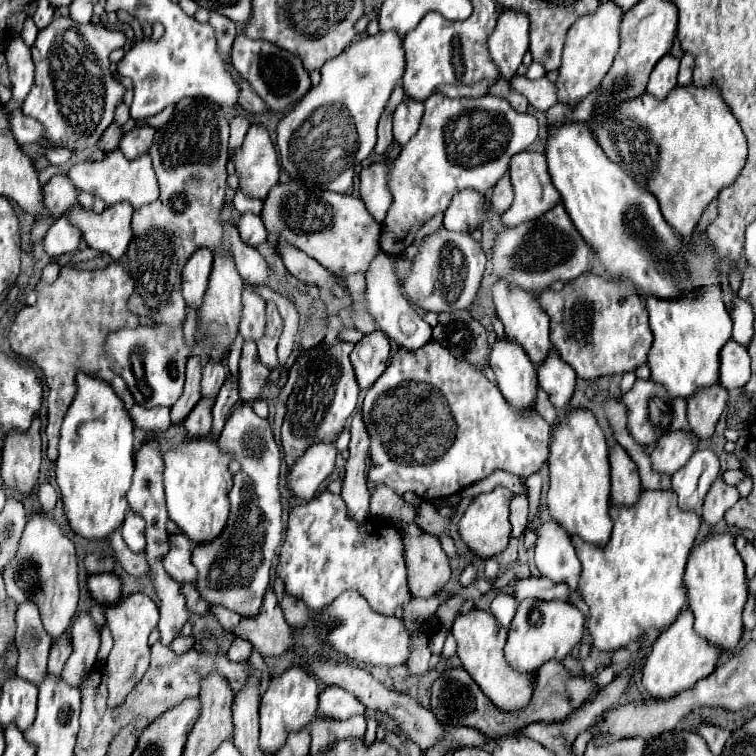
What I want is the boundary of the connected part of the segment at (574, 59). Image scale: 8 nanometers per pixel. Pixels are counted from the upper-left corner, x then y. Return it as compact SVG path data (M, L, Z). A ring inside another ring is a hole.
M608 1L602 3L594 13L580 17L568 29L562 53L562 65L558 69L558 81L556 81L560 103L576 105L582 97L586 97L592 89L600 85L618 53L618 31L622 17L624 17L622 9L614 1Z

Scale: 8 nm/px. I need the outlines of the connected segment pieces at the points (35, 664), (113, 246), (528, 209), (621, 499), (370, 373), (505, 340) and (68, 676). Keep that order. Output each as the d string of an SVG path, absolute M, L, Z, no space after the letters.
M22 603L16 613L16 649L18 649L18 665L16 675L28 679L32 683L40 683L46 675L48 651L52 647L50 635L44 633L38 609L32 603Z
M118 203L114 207L106 207L102 213L74 207L64 215L82 233L82 239L90 249L108 253L112 259L120 259L132 239L132 211L134 209L128 203Z
M522 151L512 157L510 161L510 177L512 177L512 187L514 187L514 201L510 209L506 209L500 215L500 223L504 229L518 227L520 223L534 221L542 217L542 213L550 211L554 205L560 203L560 193L552 185L552 179L546 169L546 157L544 153L534 153L534 151Z
M620 447L610 449L610 501L620 505L634 505L640 493L640 477L634 461L630 461L628 453Z
M374 331L354 345L350 361L354 365L360 389L368 389L376 383L376 379L384 373L388 365L388 355L390 355L390 343L382 331Z
M496 337L496 341L490 343L488 365L496 375L496 387L504 399L514 409L530 409L538 391L538 383L536 367L524 349L516 341L510 341L510 337Z
M88 611L76 613L70 625L70 637L74 651L64 665L62 679L78 687L86 669L92 669L92 665L96 663L96 655L100 651L100 629L96 627Z

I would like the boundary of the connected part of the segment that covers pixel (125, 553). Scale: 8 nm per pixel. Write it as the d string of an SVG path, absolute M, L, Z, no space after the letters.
M118 529L110 535L110 543L112 543L114 551L116 551L118 563L122 565L122 569L124 569L126 573L130 573L130 575L146 575L148 569L144 569L144 567L146 567L146 557L144 557L144 553L134 553L134 551L130 551L130 549L126 547L126 543L122 541L122 535L120 535Z

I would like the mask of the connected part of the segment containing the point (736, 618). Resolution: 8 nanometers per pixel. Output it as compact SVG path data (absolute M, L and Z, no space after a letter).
M710 533L702 543L696 543L690 551L684 585L688 589L688 605L696 617L694 631L706 637L718 649L734 649L742 635L742 607L748 599L744 563L734 549L734 537L730 533Z

